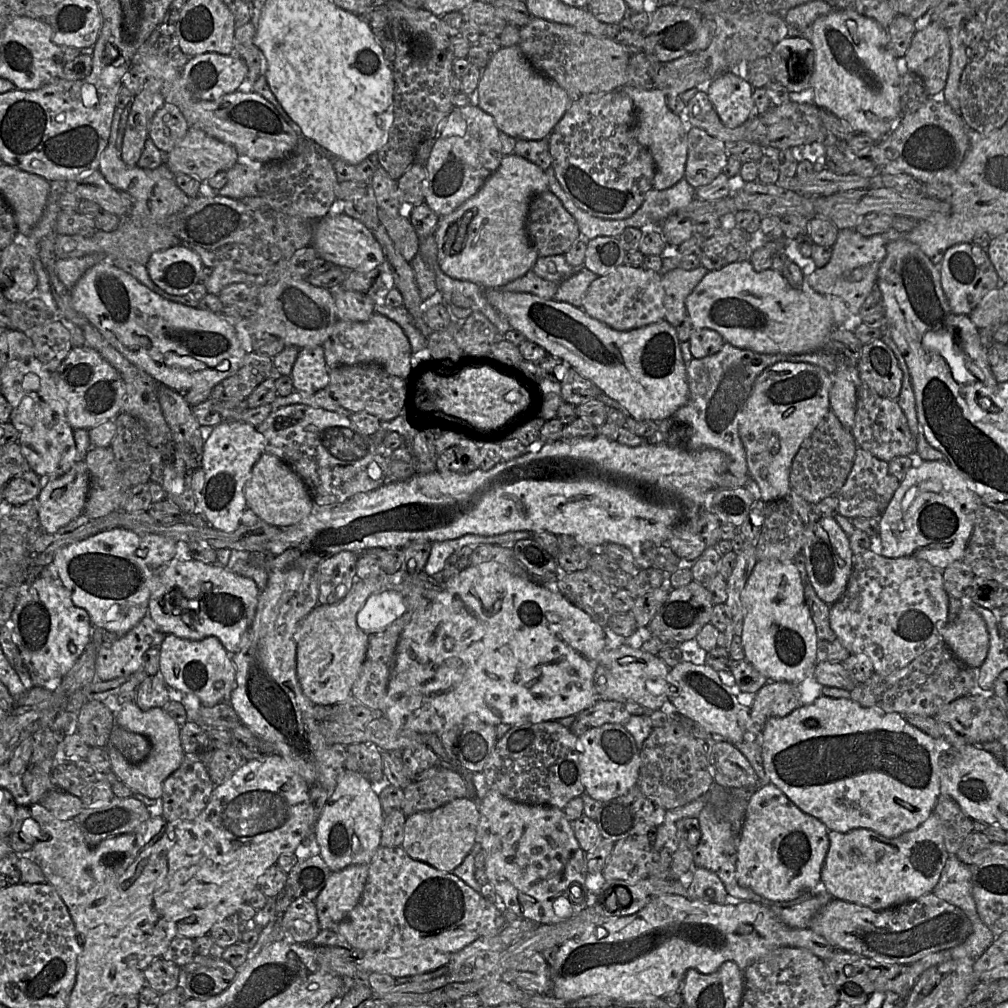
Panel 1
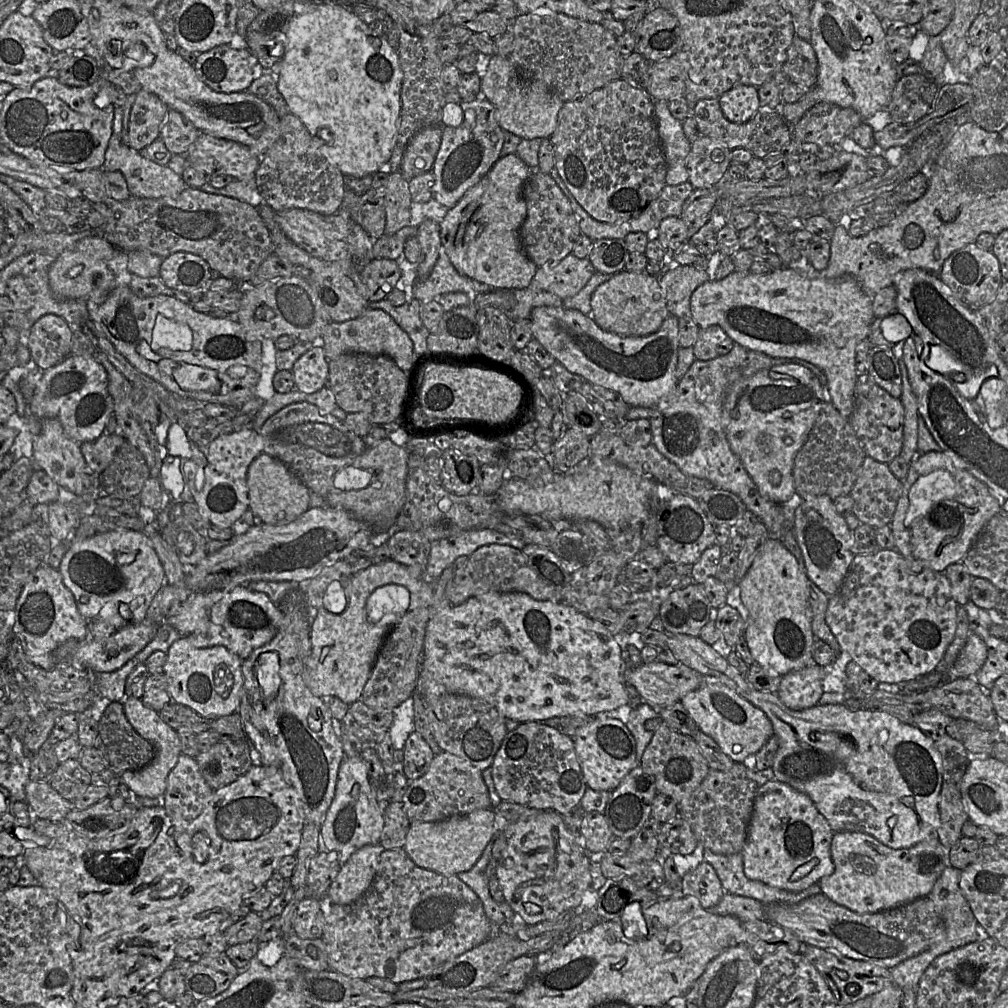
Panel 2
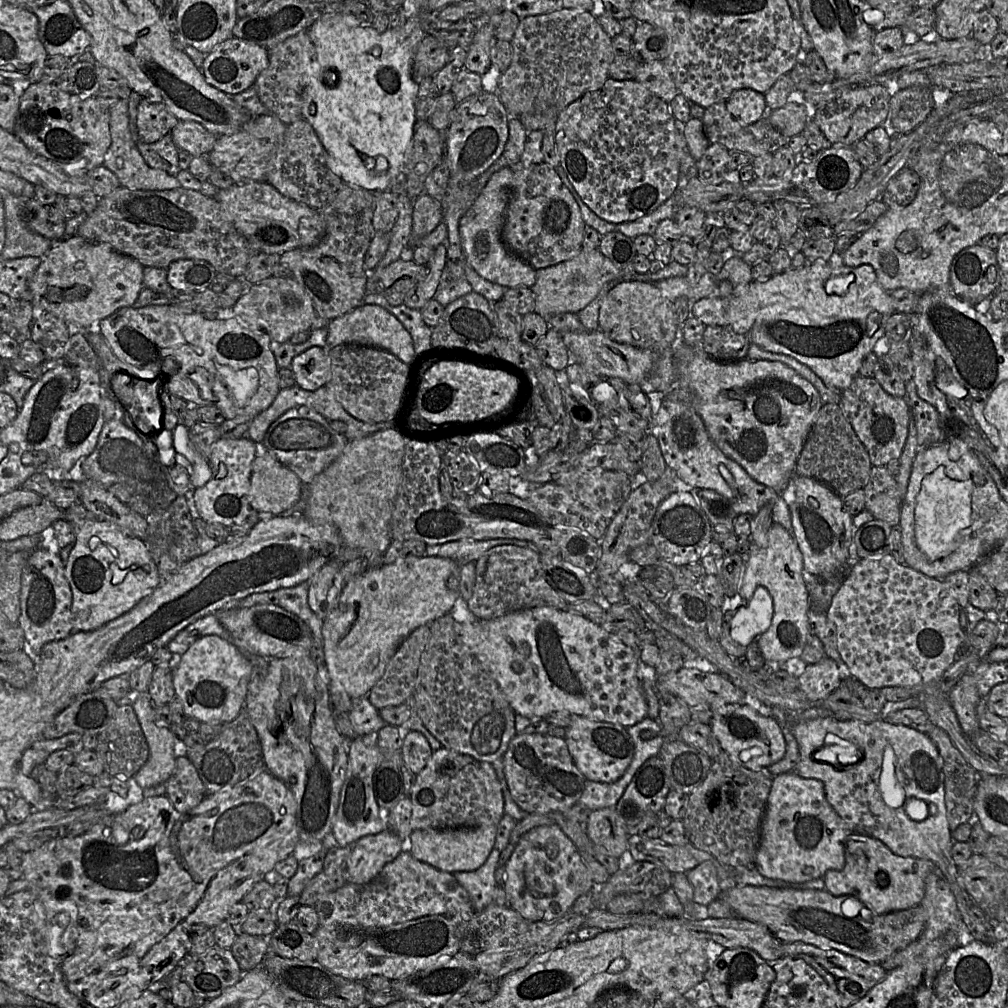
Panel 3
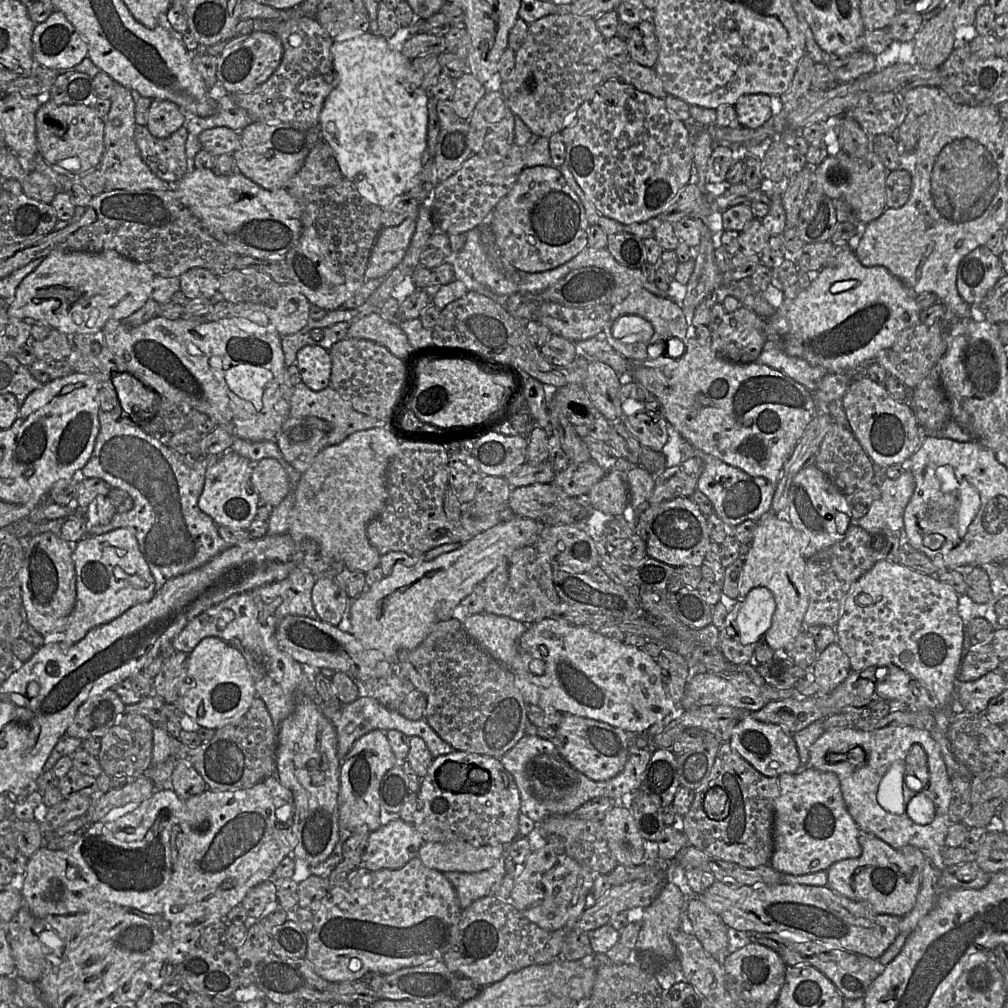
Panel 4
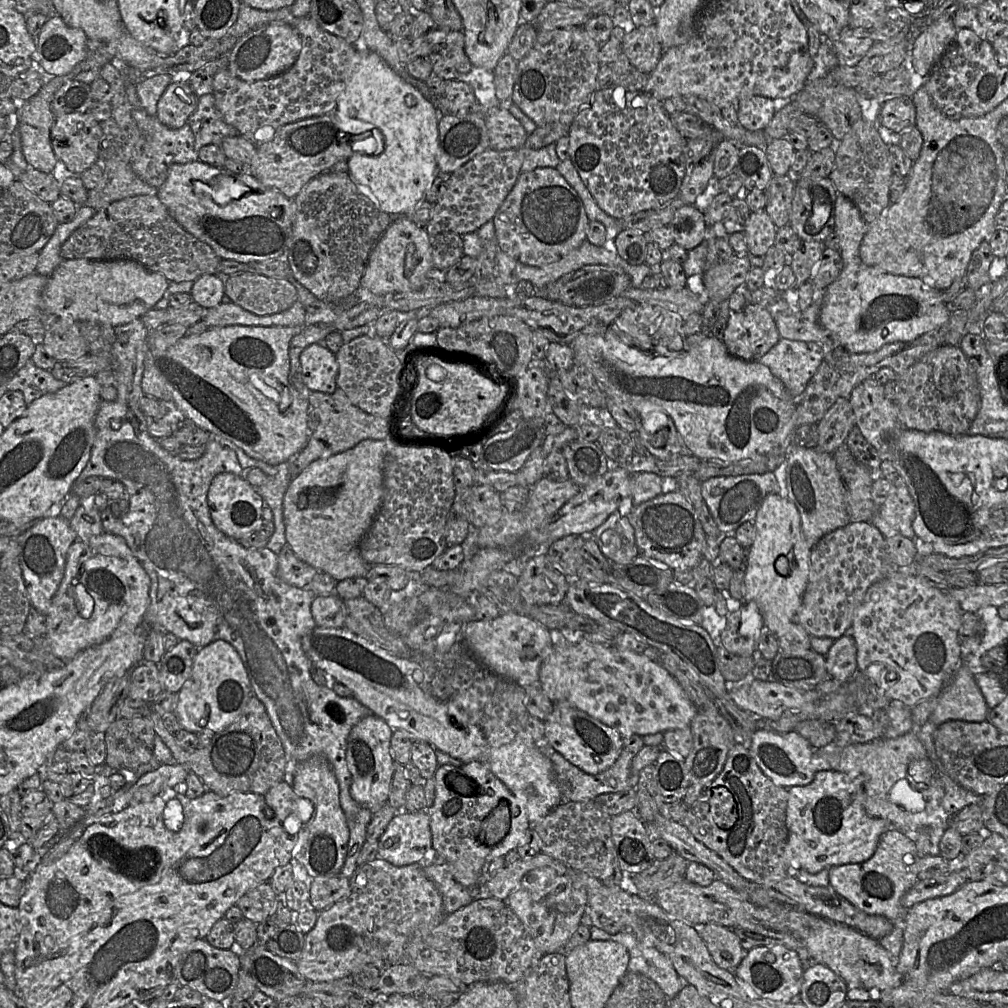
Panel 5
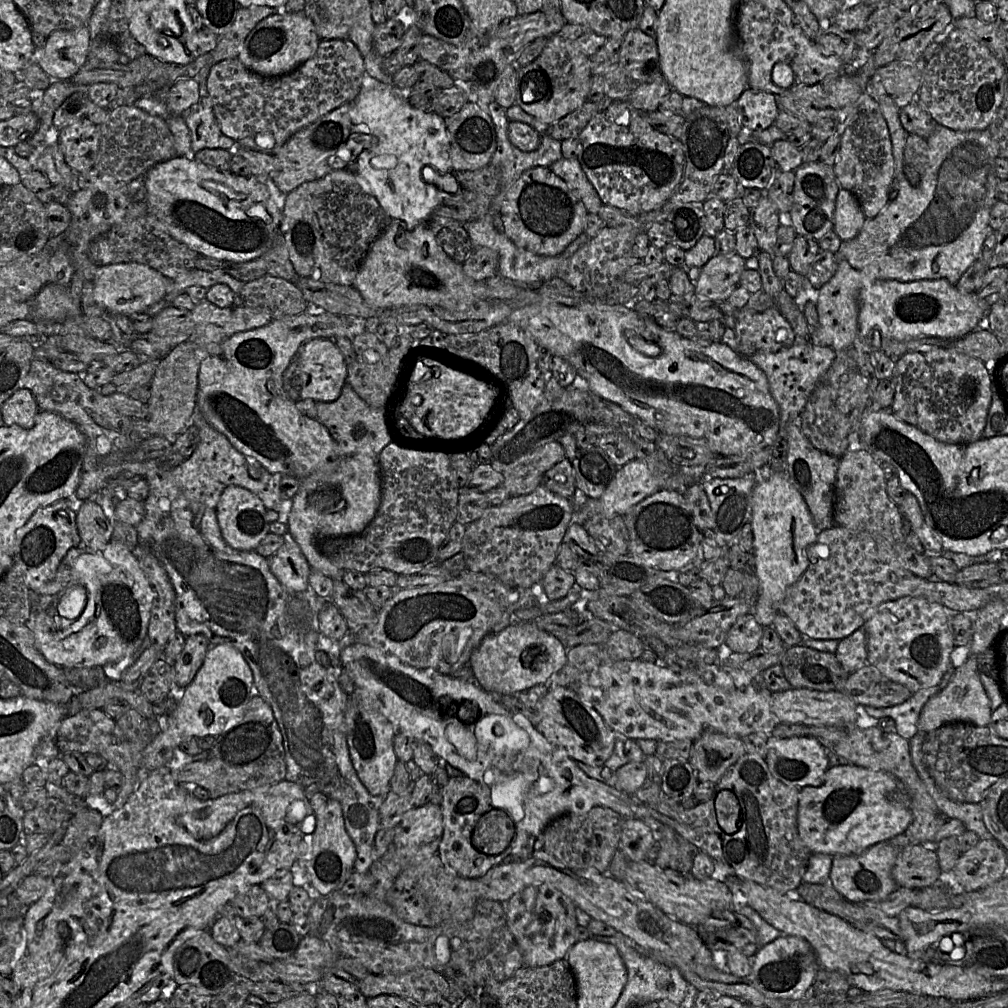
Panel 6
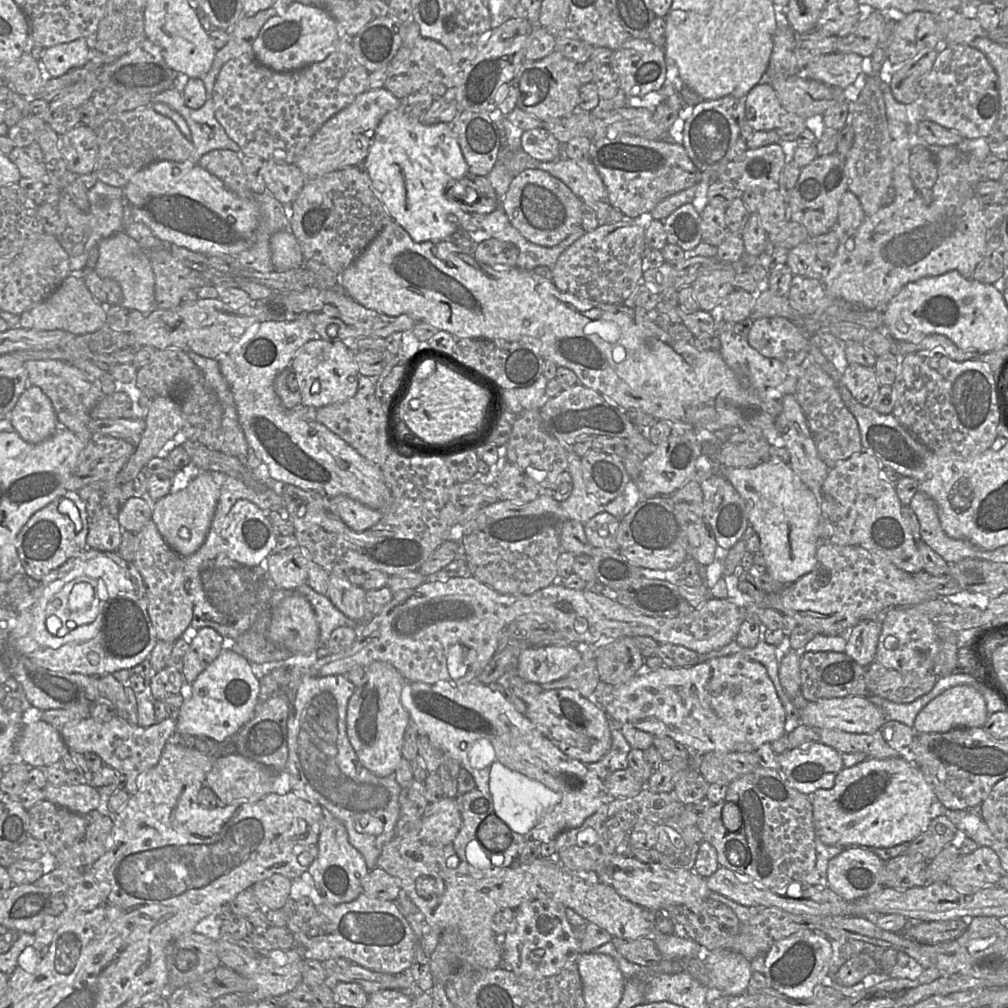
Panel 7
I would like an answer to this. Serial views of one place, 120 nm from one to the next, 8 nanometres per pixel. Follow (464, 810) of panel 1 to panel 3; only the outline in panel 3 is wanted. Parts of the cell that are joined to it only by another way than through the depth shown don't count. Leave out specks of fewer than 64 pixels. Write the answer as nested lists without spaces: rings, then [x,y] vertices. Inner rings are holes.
[[[496,825],[444,830],[414,830],[408,838],[406,849],[417,860],[444,872],[453,874],[460,871],[475,871],[487,861],[495,845],[496,835]]]

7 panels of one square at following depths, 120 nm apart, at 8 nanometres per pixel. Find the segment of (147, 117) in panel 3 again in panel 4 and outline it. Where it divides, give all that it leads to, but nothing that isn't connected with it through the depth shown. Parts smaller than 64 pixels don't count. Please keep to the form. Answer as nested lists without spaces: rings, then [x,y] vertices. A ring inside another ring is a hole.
[[[152,100],[148,111],[147,128],[156,138],[168,138],[186,121],[186,113],[168,100]]]

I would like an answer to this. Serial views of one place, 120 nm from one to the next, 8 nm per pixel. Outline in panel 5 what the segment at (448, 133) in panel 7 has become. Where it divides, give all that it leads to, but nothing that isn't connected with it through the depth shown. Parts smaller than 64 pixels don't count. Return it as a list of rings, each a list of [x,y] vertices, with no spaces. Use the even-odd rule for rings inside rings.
[[[357,49],[351,61],[351,72],[338,98],[335,113],[337,126],[351,138],[362,134],[371,135],[372,130],[377,130],[383,137],[384,148],[379,154],[353,153],[347,160],[350,178],[353,176],[359,183],[371,189],[377,200],[378,209],[389,214],[392,221],[401,218],[404,213],[424,200],[438,167],[439,131],[435,108],[416,88],[398,76],[375,52]]]

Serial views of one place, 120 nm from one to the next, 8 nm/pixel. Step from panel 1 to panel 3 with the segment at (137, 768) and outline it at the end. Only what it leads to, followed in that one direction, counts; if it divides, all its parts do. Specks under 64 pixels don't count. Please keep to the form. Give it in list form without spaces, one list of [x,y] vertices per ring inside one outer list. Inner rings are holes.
[[[135,693],[132,707],[149,747],[149,757],[133,776],[142,788],[165,783],[174,771],[176,758],[174,739],[169,726],[155,713],[153,704],[146,693]]]

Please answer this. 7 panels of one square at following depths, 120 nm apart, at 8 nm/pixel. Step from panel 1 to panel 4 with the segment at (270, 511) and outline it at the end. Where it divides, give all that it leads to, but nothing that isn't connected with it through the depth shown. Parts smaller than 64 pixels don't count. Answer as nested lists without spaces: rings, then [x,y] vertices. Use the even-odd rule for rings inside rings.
[[[275,458],[256,462],[253,483],[263,504],[271,506],[278,505],[292,489],[285,466]]]

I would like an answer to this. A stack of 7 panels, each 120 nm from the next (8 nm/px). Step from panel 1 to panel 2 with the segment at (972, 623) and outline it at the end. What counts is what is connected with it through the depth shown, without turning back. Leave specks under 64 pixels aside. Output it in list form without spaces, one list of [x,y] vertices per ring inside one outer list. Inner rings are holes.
[[[971,632],[952,667],[948,670],[948,680],[974,677],[987,658],[987,646],[977,634]]]

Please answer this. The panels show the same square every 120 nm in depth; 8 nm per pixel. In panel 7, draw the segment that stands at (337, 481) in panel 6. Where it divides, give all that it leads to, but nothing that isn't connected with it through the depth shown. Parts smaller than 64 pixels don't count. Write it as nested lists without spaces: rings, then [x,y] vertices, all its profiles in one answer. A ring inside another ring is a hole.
[[[345,495],[330,498],[329,503],[330,510],[356,532],[372,528],[382,518],[379,509],[373,509]]]

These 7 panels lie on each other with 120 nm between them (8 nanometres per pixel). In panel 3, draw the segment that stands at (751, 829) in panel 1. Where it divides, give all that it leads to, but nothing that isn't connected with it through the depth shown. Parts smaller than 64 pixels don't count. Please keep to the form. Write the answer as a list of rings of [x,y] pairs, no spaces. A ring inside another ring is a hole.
[[[794,772],[774,776],[760,828],[760,842],[756,852],[755,868],[764,877],[803,883],[821,878],[829,870],[845,866],[845,842],[850,834],[843,820],[828,803],[823,783],[800,777]]]

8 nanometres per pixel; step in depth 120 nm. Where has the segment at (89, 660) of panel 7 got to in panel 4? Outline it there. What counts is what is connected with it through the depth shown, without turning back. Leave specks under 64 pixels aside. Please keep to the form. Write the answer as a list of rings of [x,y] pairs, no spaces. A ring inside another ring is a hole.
[[[118,528],[103,534],[88,535],[82,538],[77,541],[72,559],[76,576],[76,600],[65,624],[65,637],[59,643],[60,645],[72,645],[78,642],[91,629],[112,621],[134,605],[148,602],[156,592],[155,579],[150,567],[140,551],[135,534],[127,528]]]

